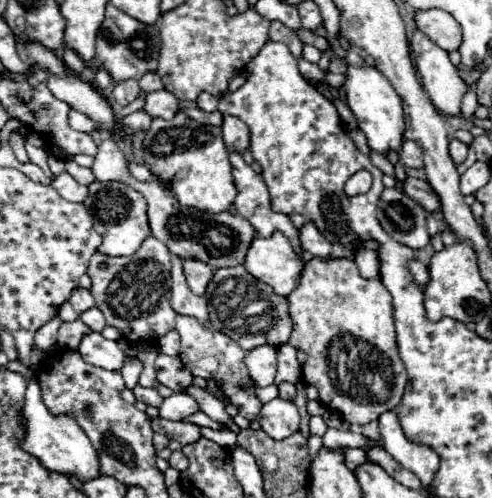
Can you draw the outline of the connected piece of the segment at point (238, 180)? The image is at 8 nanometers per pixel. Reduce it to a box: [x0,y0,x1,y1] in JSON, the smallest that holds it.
[230,152,302,256]

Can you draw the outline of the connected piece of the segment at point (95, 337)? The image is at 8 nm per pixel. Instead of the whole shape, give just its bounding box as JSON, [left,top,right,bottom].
[78,332,126,370]

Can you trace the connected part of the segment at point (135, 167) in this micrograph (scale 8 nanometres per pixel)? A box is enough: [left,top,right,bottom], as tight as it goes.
[128,162,152,180]

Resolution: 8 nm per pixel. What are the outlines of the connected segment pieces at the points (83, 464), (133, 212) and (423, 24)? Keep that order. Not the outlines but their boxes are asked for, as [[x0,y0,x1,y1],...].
[[20,378,100,482],[84,180,150,256],[414,10,462,50]]

